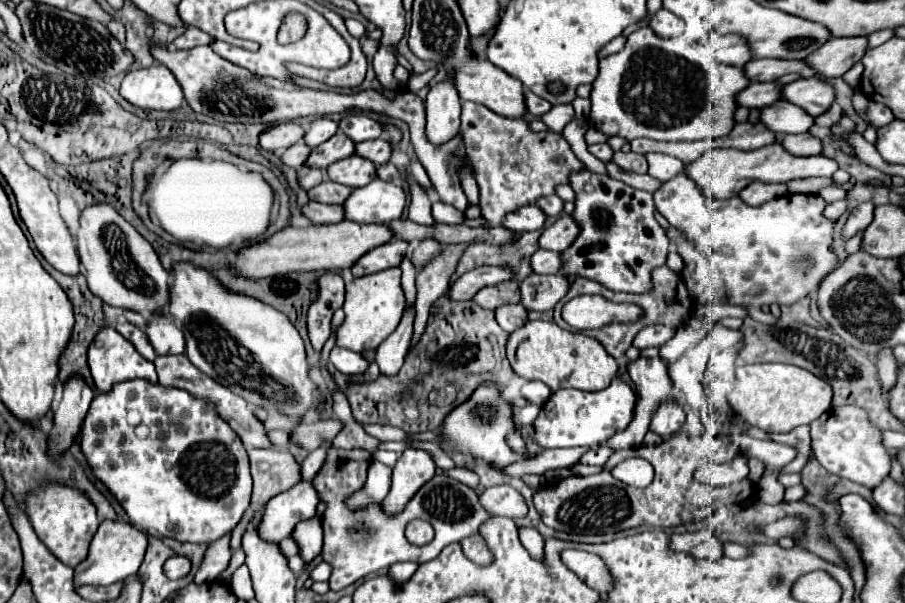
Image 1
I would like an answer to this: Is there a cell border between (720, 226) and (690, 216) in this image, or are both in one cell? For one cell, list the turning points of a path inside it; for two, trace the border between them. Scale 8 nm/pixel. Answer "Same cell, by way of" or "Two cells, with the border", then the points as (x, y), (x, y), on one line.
Same cell, by way of (705, 220)

